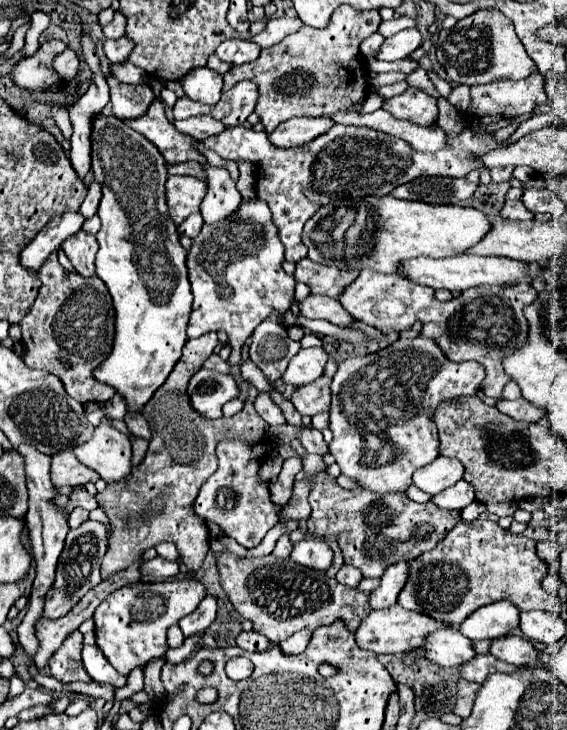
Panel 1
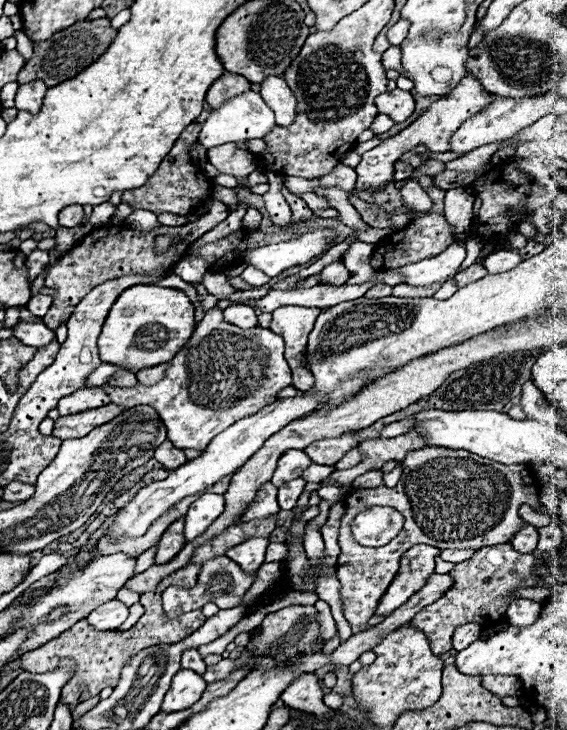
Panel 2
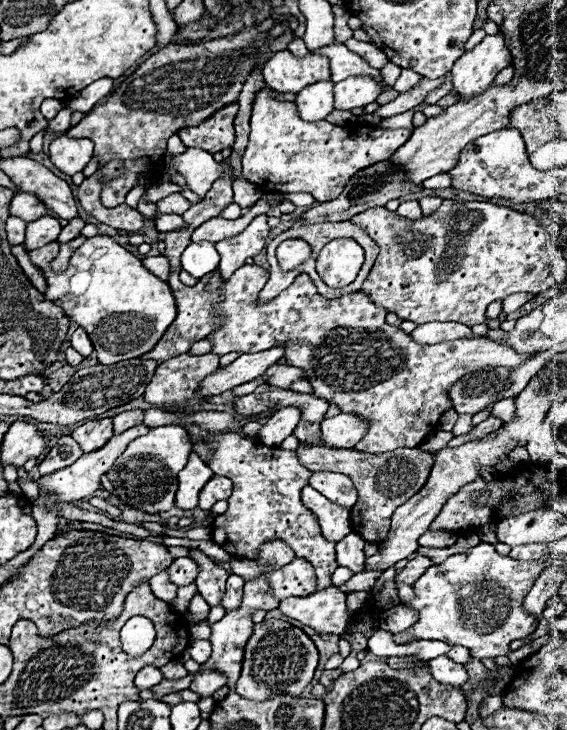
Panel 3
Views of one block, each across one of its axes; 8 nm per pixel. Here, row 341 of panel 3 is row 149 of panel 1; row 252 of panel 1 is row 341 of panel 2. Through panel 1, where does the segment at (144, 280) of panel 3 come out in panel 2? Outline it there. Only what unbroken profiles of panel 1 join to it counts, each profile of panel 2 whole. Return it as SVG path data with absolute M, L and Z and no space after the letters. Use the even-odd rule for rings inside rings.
M136 284L118 296L102 326L102 334L98 338L100 360L122 366L134 374L138 370L170 362L188 342L194 326L194 304L182 290L162 288L156 284Z

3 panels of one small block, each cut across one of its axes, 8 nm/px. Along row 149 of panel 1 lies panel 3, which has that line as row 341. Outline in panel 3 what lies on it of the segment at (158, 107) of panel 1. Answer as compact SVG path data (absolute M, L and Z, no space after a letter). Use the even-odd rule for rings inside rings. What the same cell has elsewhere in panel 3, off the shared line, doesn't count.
M170 274L170 288L172 288L172 294L174 294L174 300L176 300L176 318L172 322L172 326L164 332L164 336L160 338L160 342L148 352L148 354L142 354L140 358L156 358L156 362L164 362L168 358L174 358L176 354L184 354L190 350L190 346L196 342L196 340L202 340L206 338L210 332L216 330L218 326L218 320L212 316L212 310L214 310L214 302L220 300L220 294L208 294L204 290L204 286L208 284L210 276L204 276L198 280L196 286L186 286L180 282L178 274Z

